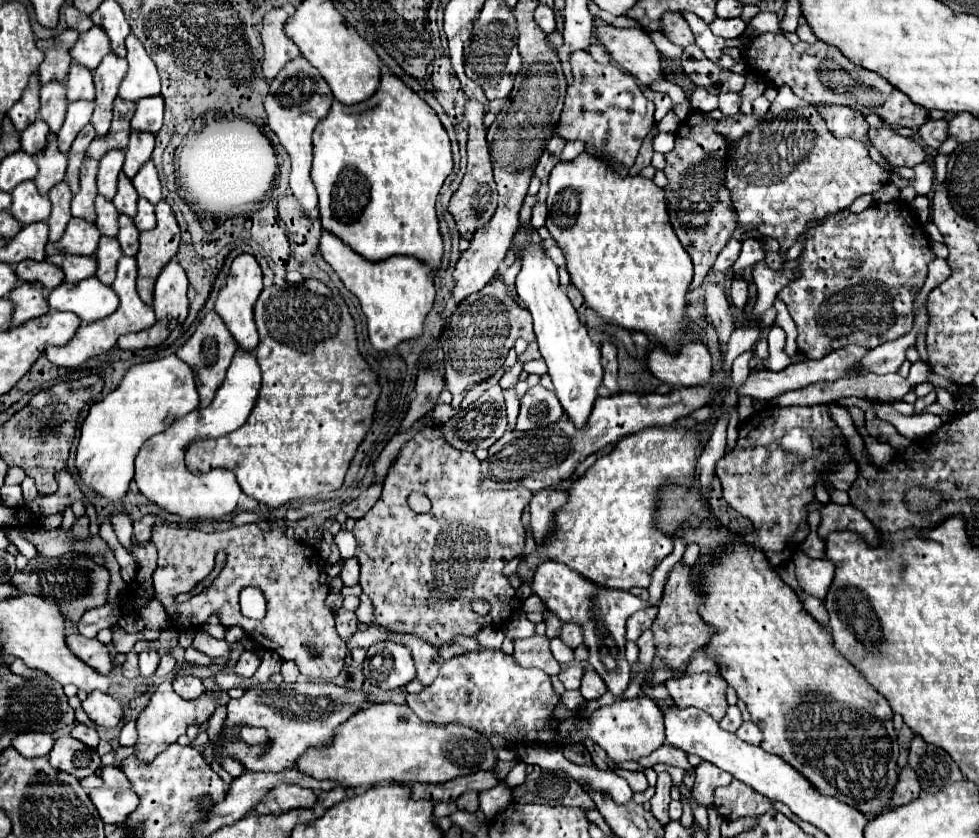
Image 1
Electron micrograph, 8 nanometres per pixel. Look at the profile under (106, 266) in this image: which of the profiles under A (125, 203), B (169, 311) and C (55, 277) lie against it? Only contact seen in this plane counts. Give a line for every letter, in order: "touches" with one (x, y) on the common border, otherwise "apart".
A: apart
B: apart
C: apart

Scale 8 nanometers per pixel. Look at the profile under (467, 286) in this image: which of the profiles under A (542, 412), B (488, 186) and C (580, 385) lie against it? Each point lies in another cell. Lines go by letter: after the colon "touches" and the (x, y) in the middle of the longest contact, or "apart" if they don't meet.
A: apart
B: touches (494, 181)
C: touches (513, 236)

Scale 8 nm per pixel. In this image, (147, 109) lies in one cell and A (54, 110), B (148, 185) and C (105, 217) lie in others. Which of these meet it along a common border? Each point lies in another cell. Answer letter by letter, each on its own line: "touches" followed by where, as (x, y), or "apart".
A: apart
B: apart
C: apart

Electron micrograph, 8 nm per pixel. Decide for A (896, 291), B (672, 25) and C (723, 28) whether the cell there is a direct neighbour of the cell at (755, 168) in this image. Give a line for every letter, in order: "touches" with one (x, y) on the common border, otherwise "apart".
A: touches (824, 218)
B: apart
C: apart

